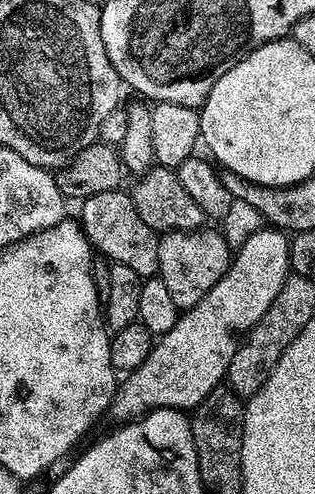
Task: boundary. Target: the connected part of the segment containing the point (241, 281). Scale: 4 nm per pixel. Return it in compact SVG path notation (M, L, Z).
M262 226L251 234L244 244L232 255L231 264L227 267L227 273L217 282L217 286L213 286L213 290L209 290L209 294L205 294L205 298L201 298L201 302L197 302L197 306L186 309L180 315L178 322L173 326L173 330L169 330L163 336L158 337L154 341L149 358L145 358L145 362L141 362L141 366L137 366L137 370L126 373L127 380L118 385L115 389L115 398L111 402L109 409L110 419L115 419L115 422L126 422L134 420L143 415L145 412L151 411L152 408L178 408L180 410L193 410L211 393L215 388L220 387L224 383L227 371L229 370L229 362L233 362L233 354L237 354L239 342L247 335L247 332L261 318L261 314L265 314L265 310L269 310L269 306L273 302L273 298L277 298L277 294L281 294L281 286L287 281L287 277L291 272L291 246L289 236L286 232L279 231L278 228L270 226Z

